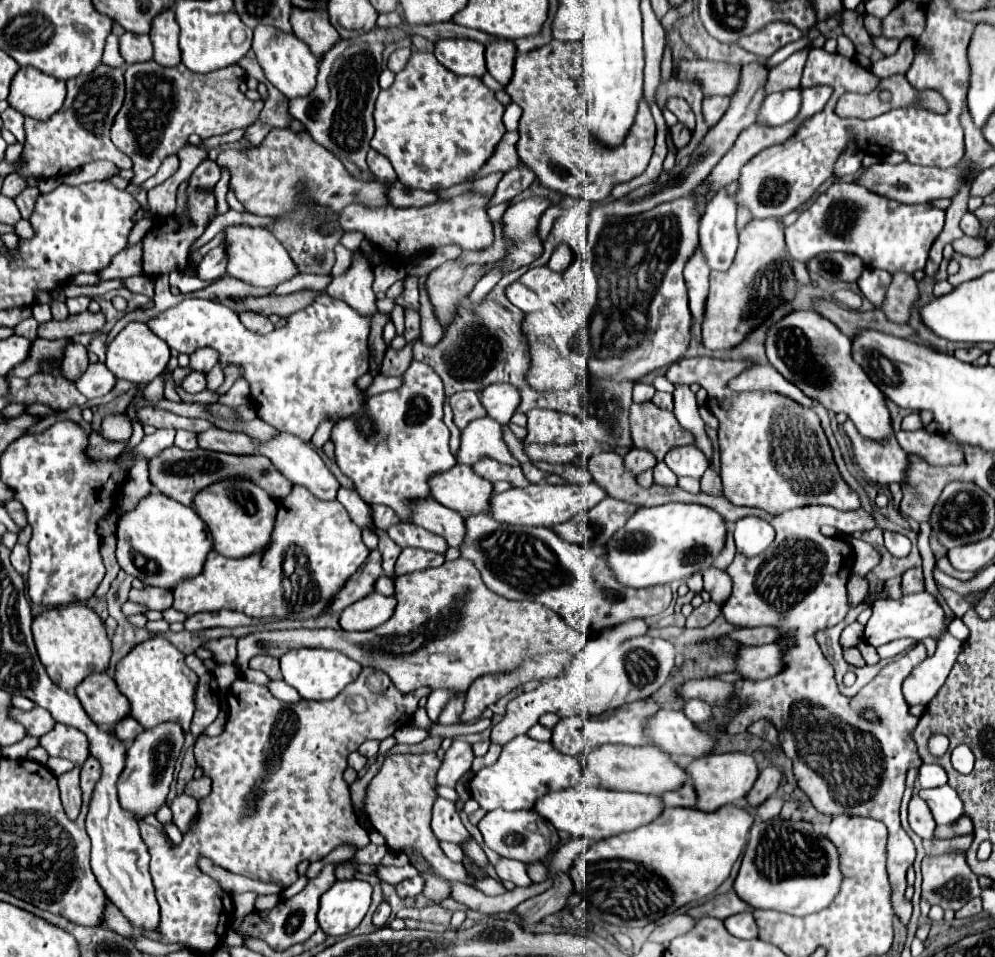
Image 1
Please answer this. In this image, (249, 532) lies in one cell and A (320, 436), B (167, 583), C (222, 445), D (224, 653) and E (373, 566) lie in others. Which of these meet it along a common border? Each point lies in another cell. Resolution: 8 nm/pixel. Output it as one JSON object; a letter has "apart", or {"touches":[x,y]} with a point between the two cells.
{"A":"apart","B":{"touches":[205,524]},"C":"apart","D":"apart","E":"apart"}

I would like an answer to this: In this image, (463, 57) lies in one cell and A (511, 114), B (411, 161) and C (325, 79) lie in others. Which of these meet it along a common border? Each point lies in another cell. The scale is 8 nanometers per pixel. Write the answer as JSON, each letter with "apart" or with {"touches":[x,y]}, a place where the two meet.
{"A":"apart","B":{"touches":[451,70]},"C":{"touches":[462,38]}}

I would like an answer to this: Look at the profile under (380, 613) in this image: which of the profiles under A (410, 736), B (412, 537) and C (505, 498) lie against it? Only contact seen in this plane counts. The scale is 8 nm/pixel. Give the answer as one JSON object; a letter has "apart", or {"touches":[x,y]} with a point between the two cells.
{"A":"apart","B":"apart","C":"apart"}

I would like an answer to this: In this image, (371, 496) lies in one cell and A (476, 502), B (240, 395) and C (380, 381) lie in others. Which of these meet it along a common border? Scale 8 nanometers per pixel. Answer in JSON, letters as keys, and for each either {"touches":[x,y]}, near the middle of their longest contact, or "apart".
{"A":{"touches":[443,471]},"B":"apart","C":{"touches":[388,390]}}

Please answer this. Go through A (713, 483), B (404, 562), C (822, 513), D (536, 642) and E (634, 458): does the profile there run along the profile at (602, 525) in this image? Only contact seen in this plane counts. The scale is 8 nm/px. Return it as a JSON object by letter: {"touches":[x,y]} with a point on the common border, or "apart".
{"A":"apart","B":"apart","C":{"touches":[623,500]},"D":"apart","E":"apart"}

